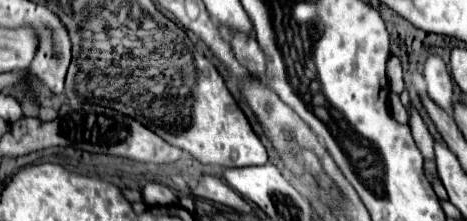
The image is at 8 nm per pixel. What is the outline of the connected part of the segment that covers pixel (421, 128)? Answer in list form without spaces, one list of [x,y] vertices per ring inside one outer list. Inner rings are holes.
[[[409,104],[409,114],[411,114],[409,126],[411,126],[413,138],[415,138],[415,142],[419,144],[421,154],[425,156],[425,172],[427,172],[427,178],[429,178],[429,182],[433,184],[433,188],[435,188],[435,192],[437,192],[437,196],[439,196],[439,200],[447,200],[447,192],[445,192],[443,184],[441,184],[441,182],[435,178],[433,138],[431,138],[429,130],[427,130],[427,126],[425,126],[425,122],[423,122],[423,118],[421,118],[421,114],[419,114],[419,110],[417,110],[413,104]]]

